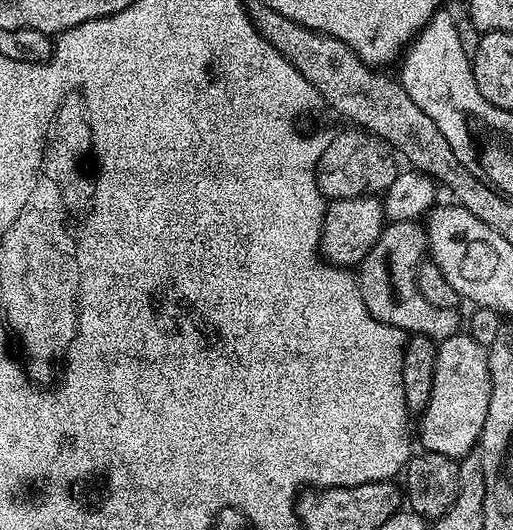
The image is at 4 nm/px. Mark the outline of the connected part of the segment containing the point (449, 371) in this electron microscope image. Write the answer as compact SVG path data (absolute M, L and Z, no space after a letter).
M469 333L442 337L435 360L435 384L429 403L419 415L421 442L430 454L462 459L478 445L491 404L493 377L489 371L486 347L480 346Z

